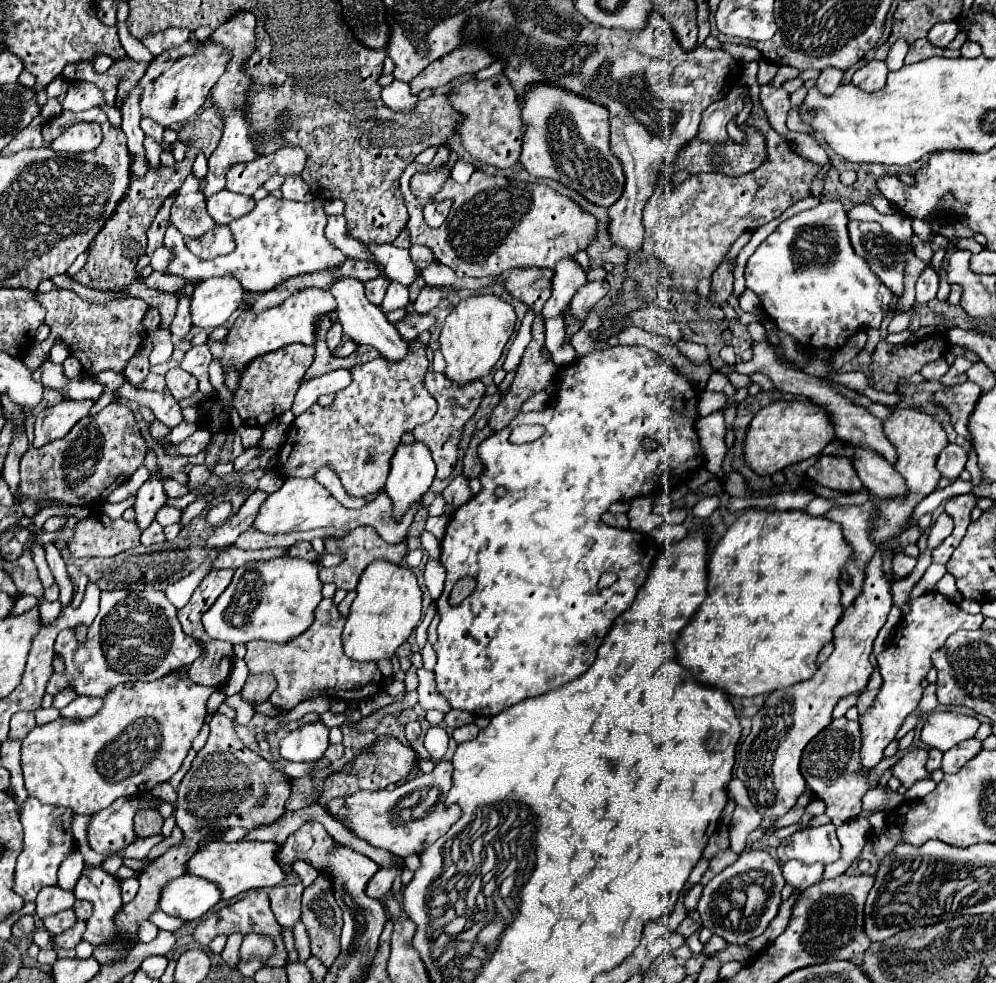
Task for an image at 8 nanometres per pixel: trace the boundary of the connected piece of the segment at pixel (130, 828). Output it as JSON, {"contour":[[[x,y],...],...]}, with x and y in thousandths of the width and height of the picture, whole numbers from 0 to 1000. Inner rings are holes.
{"contour":[[[120,811],[108,823],[92,829],[88,843],[90,862],[102,872],[120,870],[139,851],[135,847],[135,830],[139,823],[139,813]]]}

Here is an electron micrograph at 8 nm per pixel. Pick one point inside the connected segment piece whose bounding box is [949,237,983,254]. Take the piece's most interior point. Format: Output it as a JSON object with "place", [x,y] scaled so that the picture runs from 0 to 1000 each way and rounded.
{"place":[974,248]}

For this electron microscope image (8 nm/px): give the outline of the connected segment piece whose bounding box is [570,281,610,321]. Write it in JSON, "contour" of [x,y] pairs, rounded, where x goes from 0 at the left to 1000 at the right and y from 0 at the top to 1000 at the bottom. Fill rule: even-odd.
{"contour":[[[592,286],[586,292],[582,292],[582,296],[578,296],[578,300],[574,302],[574,320],[580,325],[588,325],[590,316],[612,296],[610,286]]]}

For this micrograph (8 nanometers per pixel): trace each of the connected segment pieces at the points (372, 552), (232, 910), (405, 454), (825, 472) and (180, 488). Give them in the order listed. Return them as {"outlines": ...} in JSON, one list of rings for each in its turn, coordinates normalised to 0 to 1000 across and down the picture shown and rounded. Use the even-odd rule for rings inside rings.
{"outlines":[[[[359,536],[355,540],[351,540],[345,548],[327,548],[327,558],[329,563],[343,563],[347,567],[347,571],[335,579],[321,579],[321,591],[323,593],[335,593],[337,597],[341,599],[347,599],[347,601],[355,601],[359,591],[361,591],[361,585],[365,583],[365,579],[380,571],[380,569],[386,569],[386,571],[392,571],[396,575],[400,575],[406,565],[408,565],[408,552],[400,552],[400,554],[392,554],[388,552],[386,548],[382,548],[382,544],[373,538],[373,536]],[[392,556],[392,558],[390,558]],[[396,556],[396,558],[394,558]]],[[[253,906],[249,908],[245,915],[241,915],[235,921],[223,923],[217,929],[213,929],[207,937],[201,937],[199,943],[195,945],[193,953],[199,961],[207,963],[217,951],[233,951],[233,949],[241,949],[241,951],[249,951],[249,949],[257,949],[257,951],[269,951],[275,957],[277,967],[271,972],[271,976],[265,980],[265,984],[285,984],[289,980],[289,967],[285,963],[285,955],[283,955],[283,943],[277,939],[277,933],[273,931],[271,925],[271,915],[267,906]]],[[[426,451],[400,453],[394,465],[394,477],[386,493],[394,508],[394,526],[402,532],[406,522],[424,510],[436,489],[438,473]]],[[[823,465],[819,469],[819,473],[815,473],[811,477],[811,487],[815,487],[821,493],[827,493],[831,497],[837,499],[863,499],[865,497],[865,489],[861,487],[857,475],[855,475],[855,467],[851,465]]],[[[169,488],[165,490],[165,498],[169,506],[171,507],[180,507],[187,504],[190,501],[188,493],[184,493],[180,490],[174,488]]]]}

